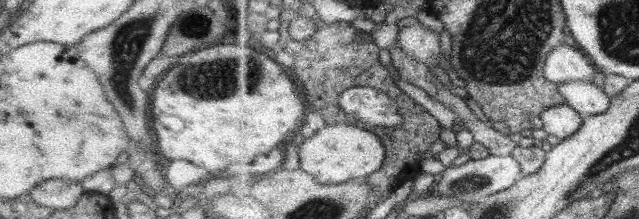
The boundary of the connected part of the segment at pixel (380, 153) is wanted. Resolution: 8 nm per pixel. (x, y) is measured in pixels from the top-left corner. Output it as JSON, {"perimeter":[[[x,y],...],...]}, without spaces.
{"perimeter":[[[351,124],[329,125],[313,137],[300,140],[301,168],[326,185],[338,185],[355,179],[366,179],[381,170],[388,160],[388,150],[374,130]]]}

